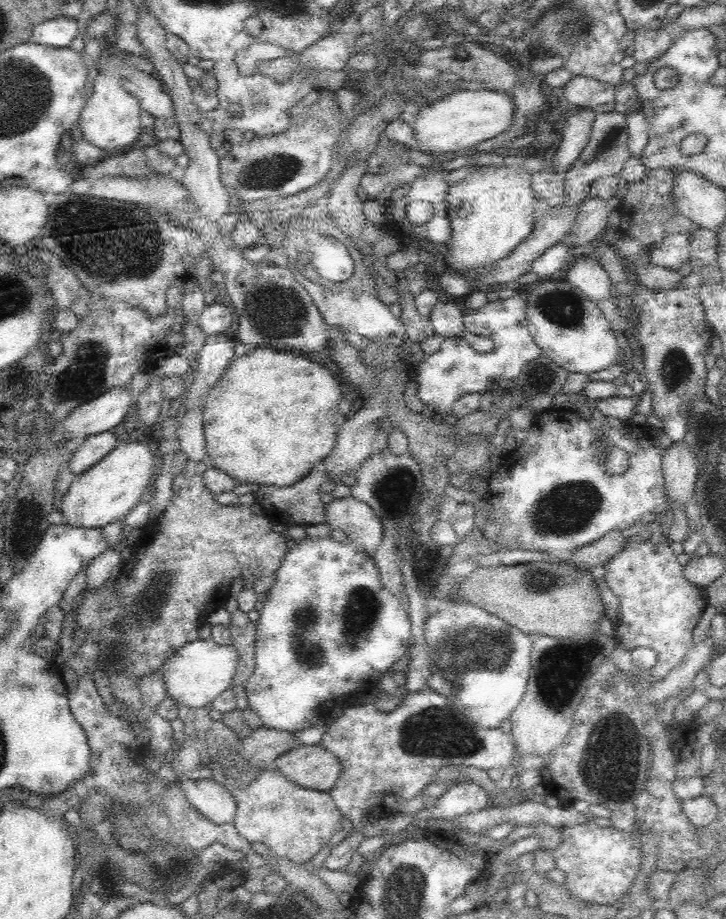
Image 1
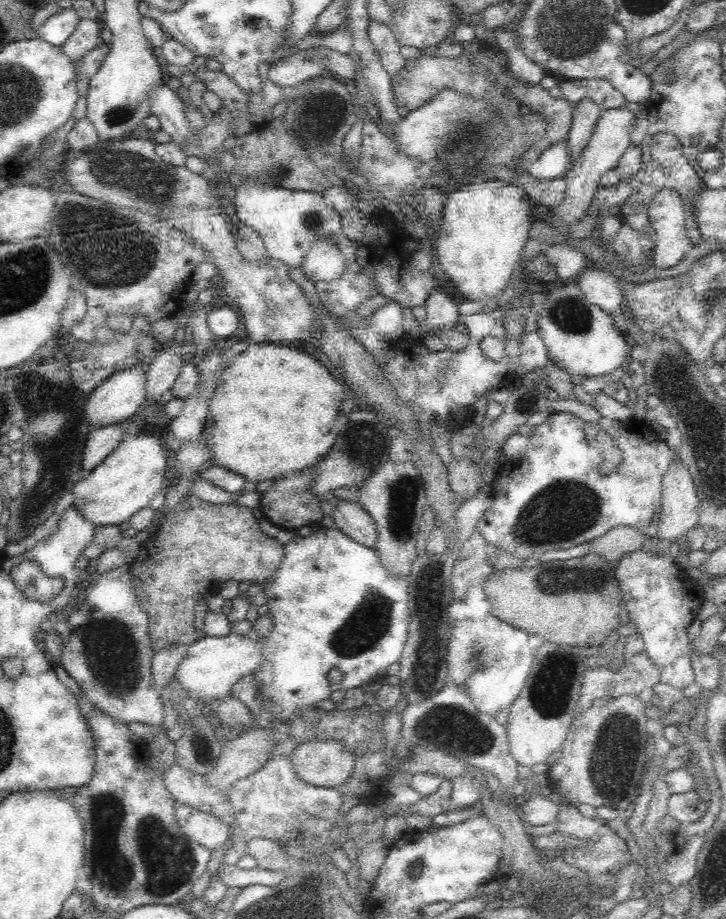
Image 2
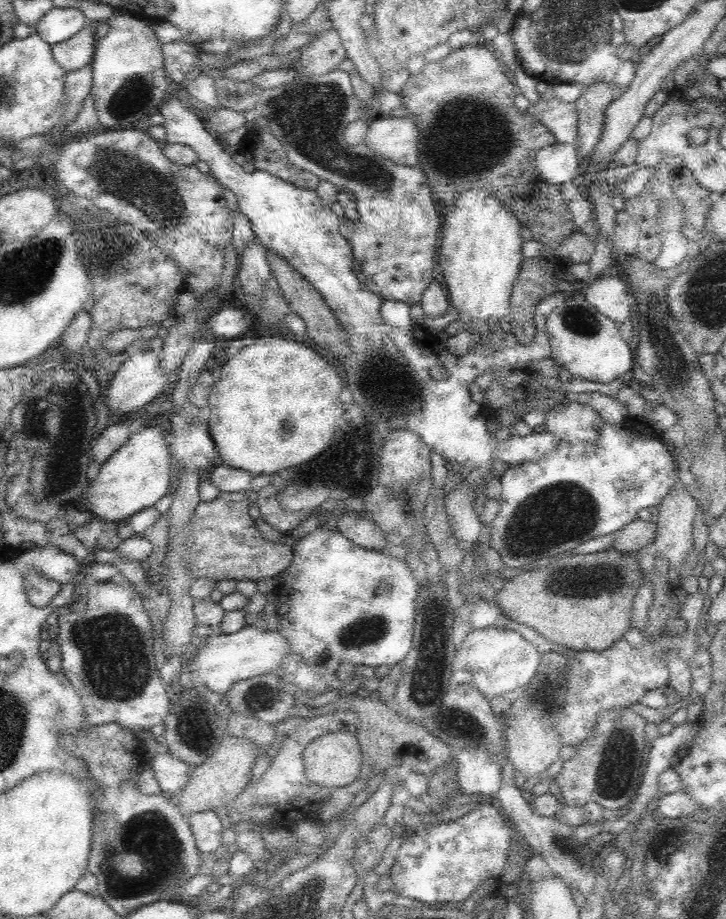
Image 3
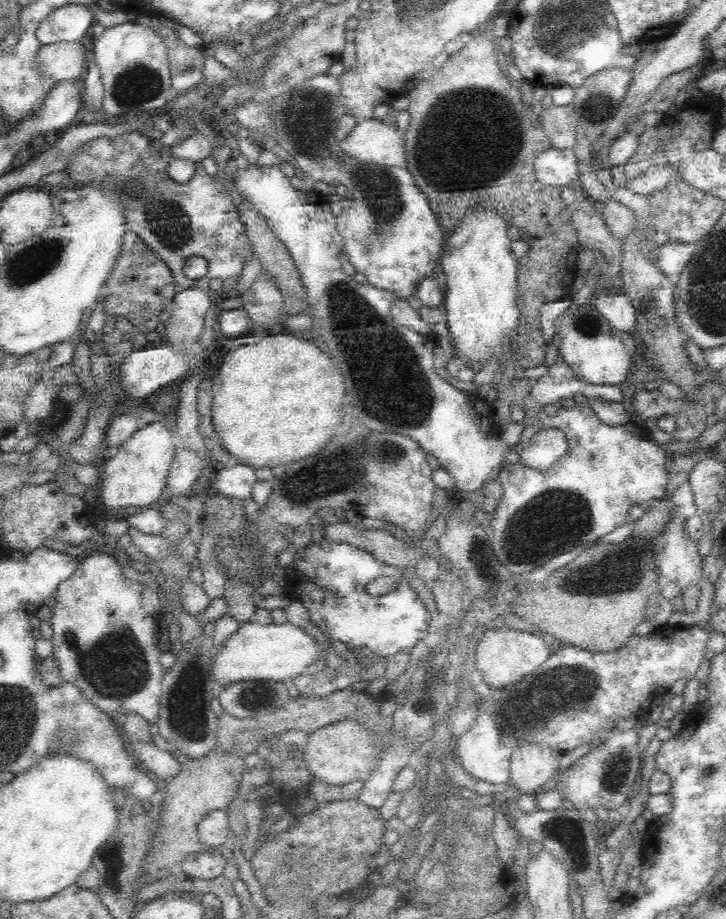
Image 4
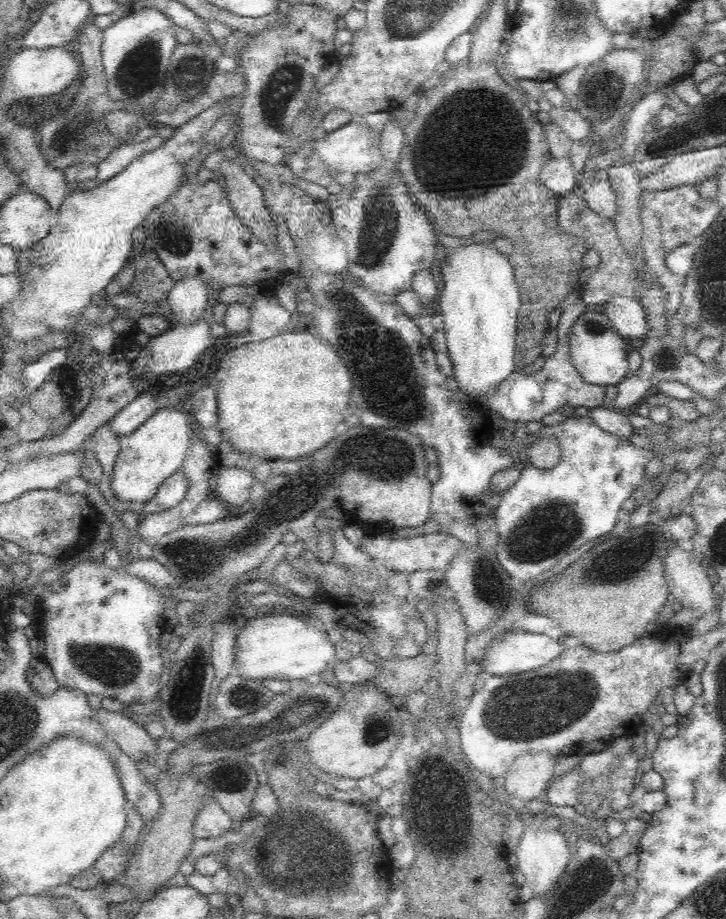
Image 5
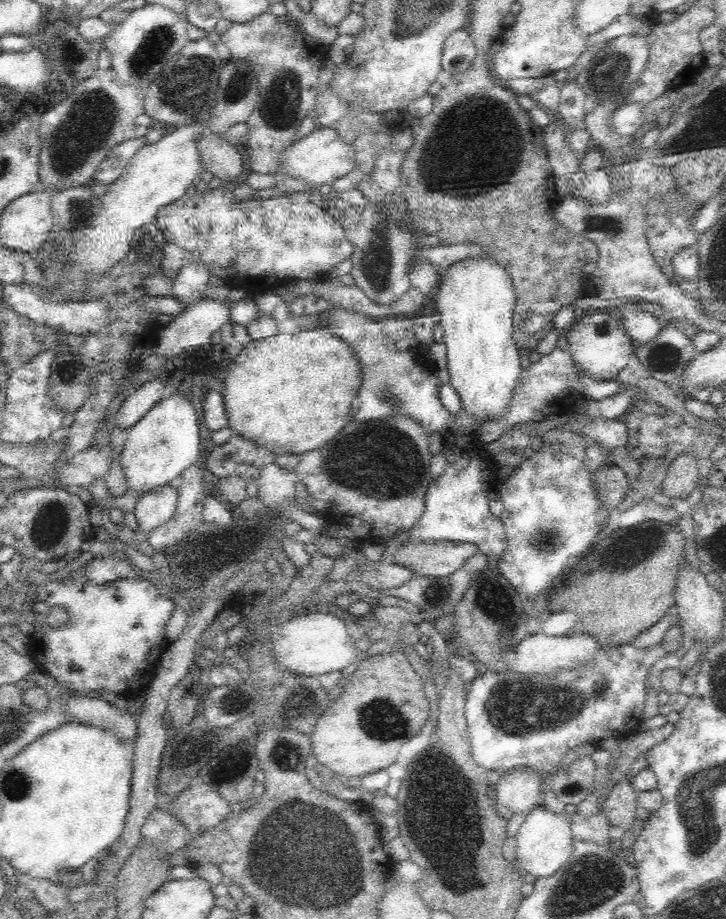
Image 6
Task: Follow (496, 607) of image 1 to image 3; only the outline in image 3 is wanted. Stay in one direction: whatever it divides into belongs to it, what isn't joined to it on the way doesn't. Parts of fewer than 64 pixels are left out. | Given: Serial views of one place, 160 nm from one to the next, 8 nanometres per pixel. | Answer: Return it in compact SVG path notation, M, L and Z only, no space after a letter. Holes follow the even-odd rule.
M634 520L614 534L613 543L609 549L590 554L566 553L555 555L552 562L541 568L522 568L514 578L504 581L504 586L496 591L493 603L502 614L520 624L534 628L548 640L562 644L564 648L580 651L601 651L610 648L614 642L623 638L622 635L631 627L630 618L634 597L643 583L643 574L636 556L620 554L620 552L638 552L646 544L655 539L657 525L654 521Z

